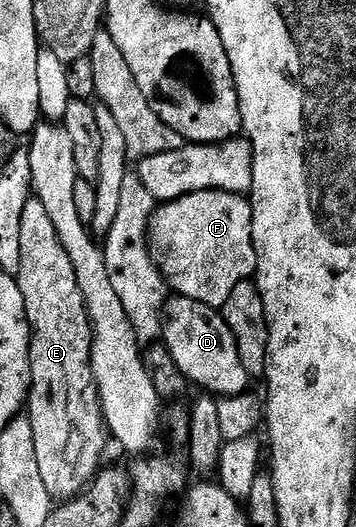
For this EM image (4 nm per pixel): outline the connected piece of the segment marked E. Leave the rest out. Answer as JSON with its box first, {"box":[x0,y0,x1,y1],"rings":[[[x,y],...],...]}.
{"box":[17,198,109,502],"rings":[[[34,198],[27,201],[25,214],[21,214],[21,266],[17,273],[21,298],[25,298],[25,314],[31,327],[31,392],[27,395],[25,405],[25,419],[33,426],[33,447],[37,453],[37,467],[41,473],[41,479],[45,481],[45,490],[49,490],[52,501],[66,502],[75,499],[88,487],[95,479],[101,468],[99,459],[103,456],[103,451],[109,445],[109,433],[107,423],[103,421],[103,407],[99,401],[99,391],[97,382],[93,374],[91,365],[91,319],[85,306],[85,298],[81,294],[81,286],[77,286],[77,274],[73,270],[73,262],[69,262],[69,254],[65,254],[65,246],[61,246],[61,238],[57,238],[57,230],[53,227],[53,221],[45,211],[45,206]]]}

